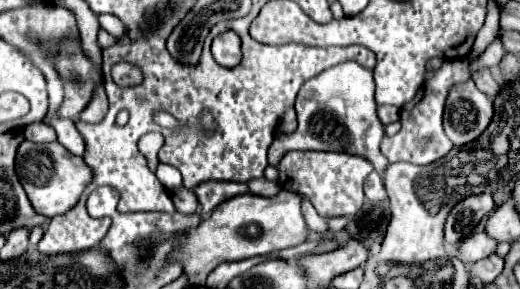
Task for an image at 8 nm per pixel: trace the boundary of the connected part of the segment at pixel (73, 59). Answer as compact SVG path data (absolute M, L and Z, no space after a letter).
M66 42L56 58L56 70L64 80L64 100L58 114L64 118L78 118L92 98L94 86L100 82L100 72L84 56L80 42Z

